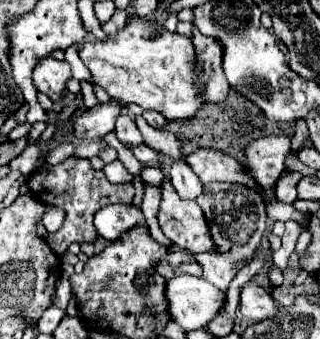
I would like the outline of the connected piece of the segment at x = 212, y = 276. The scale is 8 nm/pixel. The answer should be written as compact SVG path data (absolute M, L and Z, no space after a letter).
M205 187L203 193L197 197L197 203L203 209L207 225L211 229L211 239L215 241L215 251L195 255L195 259L203 267L203 279L211 281L221 291L227 291L235 273L243 265L247 265L247 261L251 261L255 251L259 249L261 235L265 231L267 213L265 213L263 197L259 197L259 193L253 189L245 187L245 199L223 199L221 195L225 195L225 191L213 193L213 191L209 191L209 187Z

